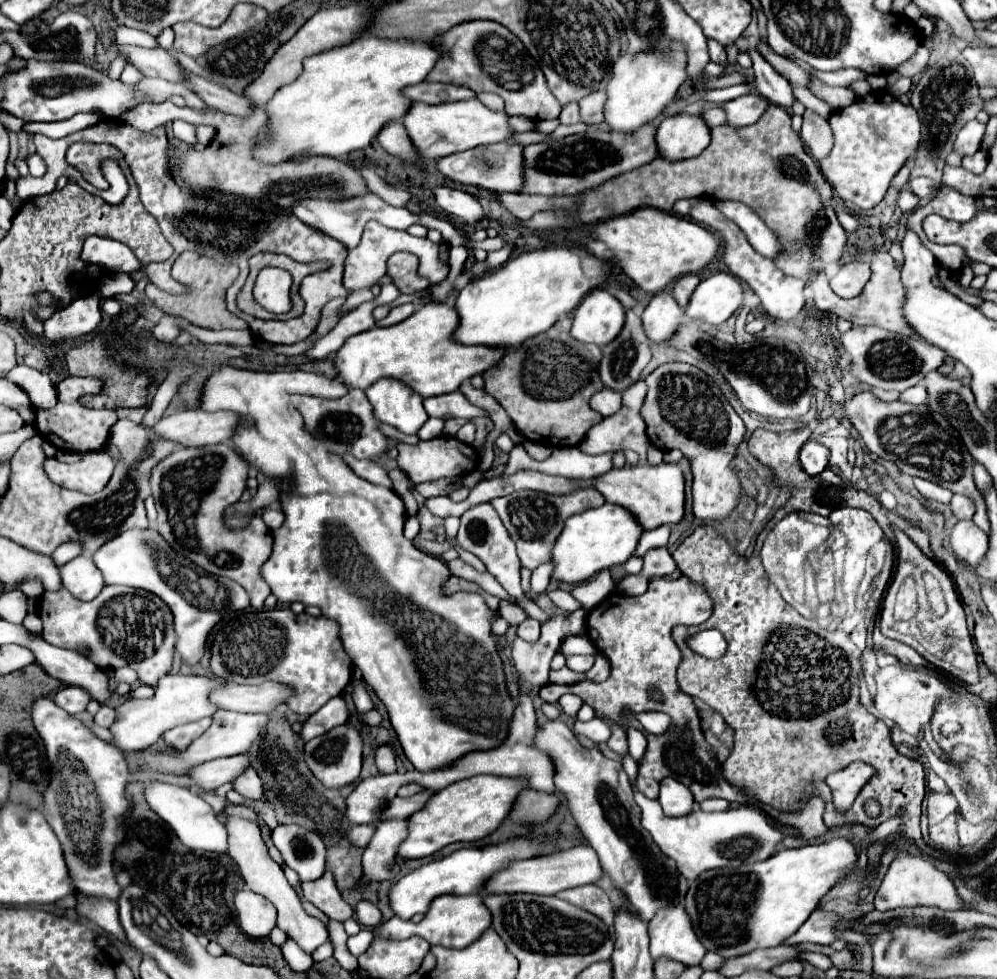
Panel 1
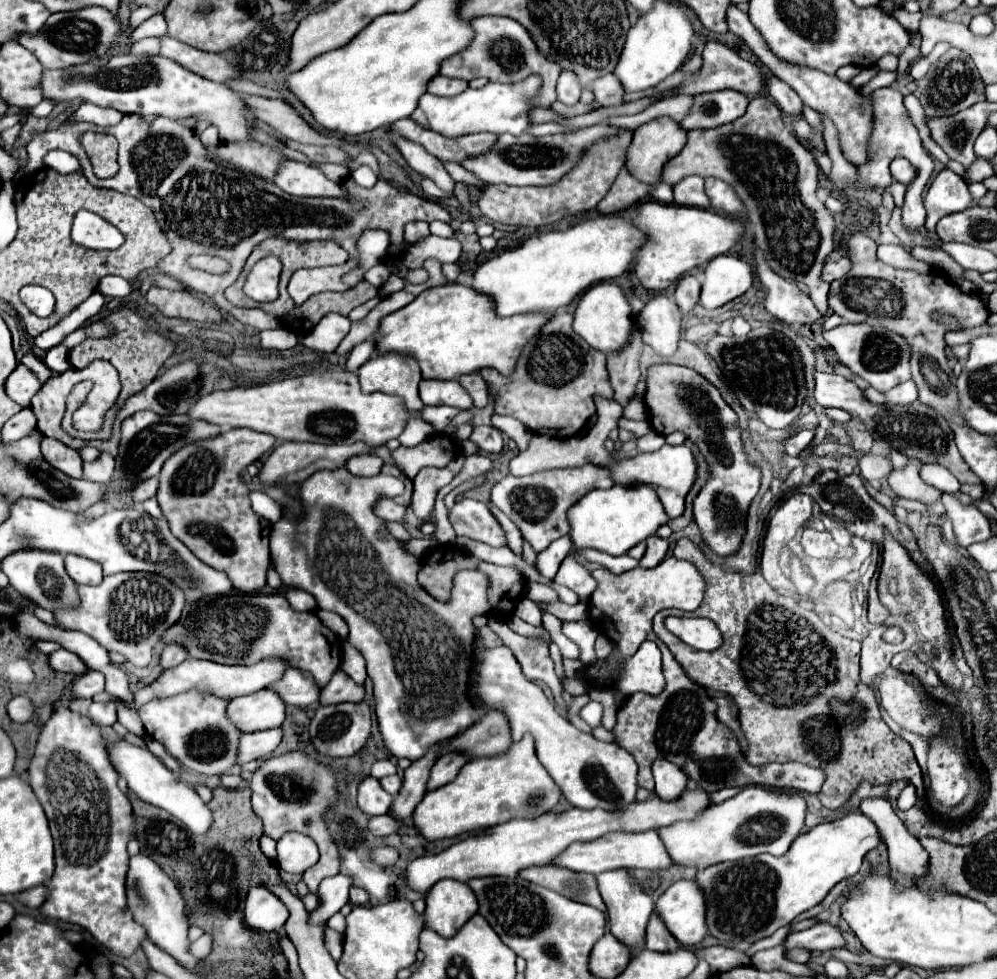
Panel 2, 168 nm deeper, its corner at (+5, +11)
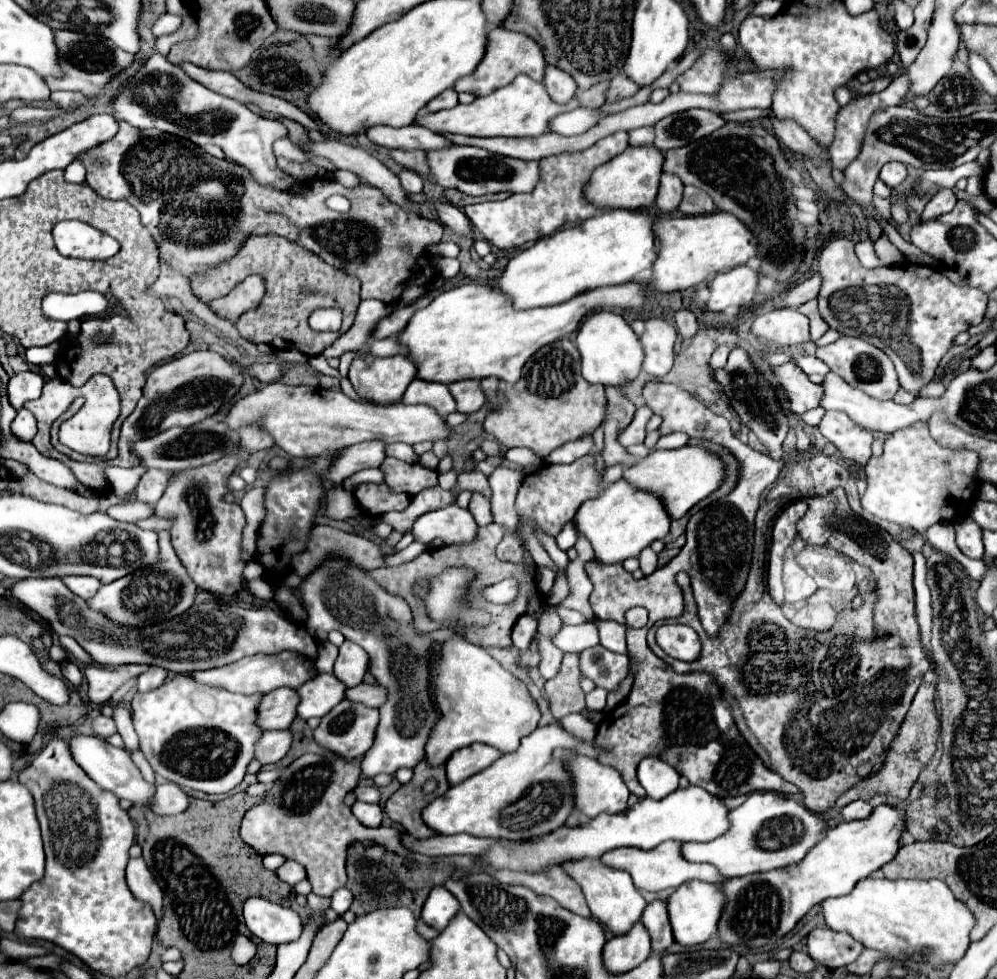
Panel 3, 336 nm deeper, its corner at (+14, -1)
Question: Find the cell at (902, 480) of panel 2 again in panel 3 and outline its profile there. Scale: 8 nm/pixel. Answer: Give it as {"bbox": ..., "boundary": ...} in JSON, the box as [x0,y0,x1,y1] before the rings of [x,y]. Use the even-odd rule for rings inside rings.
{"bbox":[861,424,981,534],"boundary":[[[927,424],[895,430],[887,436],[883,454],[865,466],[867,490],[861,506],[883,520],[913,528],[919,534],[937,522],[953,522],[967,516],[981,480],[977,478],[979,454],[975,450],[949,450],[933,442]]]}

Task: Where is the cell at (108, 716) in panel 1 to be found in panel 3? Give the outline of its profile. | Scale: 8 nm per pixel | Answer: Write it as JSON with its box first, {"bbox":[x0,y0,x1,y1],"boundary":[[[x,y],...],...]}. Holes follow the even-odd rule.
{"bbox":[91,716,117,738],"boundary":[[[97,716],[91,726],[93,726],[95,736],[99,736],[99,738],[107,738],[107,736],[111,736],[111,734],[117,732],[113,718],[107,718],[107,716]]]}

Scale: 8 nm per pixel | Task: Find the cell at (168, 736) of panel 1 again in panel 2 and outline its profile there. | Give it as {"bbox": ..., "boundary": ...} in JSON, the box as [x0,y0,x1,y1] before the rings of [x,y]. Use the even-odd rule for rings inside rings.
{"bbox":[138,690,240,776],"boundary":[[[190,690],[172,698],[152,700],[138,710],[146,732],[158,740],[184,768],[204,776],[220,776],[236,764],[236,746],[240,732],[226,718],[226,700]]]}

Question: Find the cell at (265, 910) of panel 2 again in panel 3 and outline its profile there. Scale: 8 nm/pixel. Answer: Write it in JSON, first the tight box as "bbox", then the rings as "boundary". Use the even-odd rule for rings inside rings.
{"bbox":[243,896,303,946],"boundary":[[[261,896],[245,902],[243,916],[253,936],[275,946],[295,942],[303,930],[303,920],[295,910],[273,904]]]}

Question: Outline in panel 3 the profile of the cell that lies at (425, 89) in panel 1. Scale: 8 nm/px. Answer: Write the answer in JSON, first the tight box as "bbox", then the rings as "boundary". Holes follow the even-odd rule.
{"bbox":[425,90,459,112],"boundary":[[[445,90],[443,94],[439,94],[437,98],[433,98],[427,106],[425,106],[425,110],[427,112],[439,112],[439,110],[445,110],[445,108],[453,108],[453,106],[457,106],[459,102],[457,102],[457,92],[455,90]]]}

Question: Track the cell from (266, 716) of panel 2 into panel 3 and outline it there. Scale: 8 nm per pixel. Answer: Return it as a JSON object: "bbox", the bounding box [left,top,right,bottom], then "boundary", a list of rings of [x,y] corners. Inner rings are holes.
{"bbox":[257,688,299,730],"boundary":[[[277,688],[269,694],[265,694],[263,704],[259,706],[259,718],[257,724],[263,730],[285,730],[291,726],[291,722],[297,716],[297,704],[299,694],[293,688]]]}

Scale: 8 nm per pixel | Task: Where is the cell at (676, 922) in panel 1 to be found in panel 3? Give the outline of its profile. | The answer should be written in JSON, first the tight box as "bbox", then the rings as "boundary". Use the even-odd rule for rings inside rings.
{"bbox":[667,882,725,946],"boundary":[[[685,882],[681,884],[667,900],[669,904],[669,918],[673,926],[673,936],[681,946],[697,946],[707,942],[711,936],[717,934],[717,922],[725,910],[725,892],[719,884],[711,882]]]}

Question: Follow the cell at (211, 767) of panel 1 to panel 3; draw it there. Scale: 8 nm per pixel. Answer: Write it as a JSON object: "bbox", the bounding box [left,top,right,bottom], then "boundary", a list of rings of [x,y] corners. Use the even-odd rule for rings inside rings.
{"bbox":[255,730,293,764],"boundary":[[[267,730],[257,744],[255,758],[261,760],[263,764],[279,762],[289,752],[291,742],[293,742],[291,730]]]}

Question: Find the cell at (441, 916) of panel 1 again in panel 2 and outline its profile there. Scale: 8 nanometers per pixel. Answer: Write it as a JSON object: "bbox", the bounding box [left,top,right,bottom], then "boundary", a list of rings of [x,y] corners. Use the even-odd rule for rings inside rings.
{"bbox":[424,880,478,936],"boundary":[[[440,880],[426,894],[424,926],[440,936],[454,936],[474,914],[478,900],[470,886],[456,880]]]}

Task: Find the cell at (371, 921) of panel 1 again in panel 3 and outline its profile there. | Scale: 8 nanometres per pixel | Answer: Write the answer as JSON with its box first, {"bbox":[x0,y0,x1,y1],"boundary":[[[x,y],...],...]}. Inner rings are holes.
{"bbox":[331,888,353,916],"boundary":[[[339,888],[339,890],[331,896],[331,908],[333,908],[339,916],[349,910],[351,902],[353,902],[353,894],[351,894],[347,888]]]}

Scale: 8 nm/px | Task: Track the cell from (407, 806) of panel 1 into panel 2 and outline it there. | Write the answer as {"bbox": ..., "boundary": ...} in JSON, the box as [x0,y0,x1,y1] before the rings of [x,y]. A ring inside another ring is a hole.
{"bbox":[426,754,468,790],"boundary":[[[446,754],[442,760],[438,760],[432,770],[430,770],[430,778],[426,782],[426,790],[434,790],[434,788],[440,788],[448,782],[452,782],[458,774],[458,770],[466,764],[468,760],[462,756],[462,754]]]}

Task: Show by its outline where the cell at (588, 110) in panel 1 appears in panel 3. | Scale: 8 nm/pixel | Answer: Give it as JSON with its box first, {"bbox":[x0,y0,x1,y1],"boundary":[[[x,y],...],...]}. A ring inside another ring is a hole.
{"bbox":[607,74,641,102],"boundary":[[[619,74],[617,78],[611,80],[611,88],[607,92],[607,102],[615,102],[627,96],[633,96],[641,86],[637,86],[635,82],[629,82],[629,78],[625,78],[625,74]]]}

